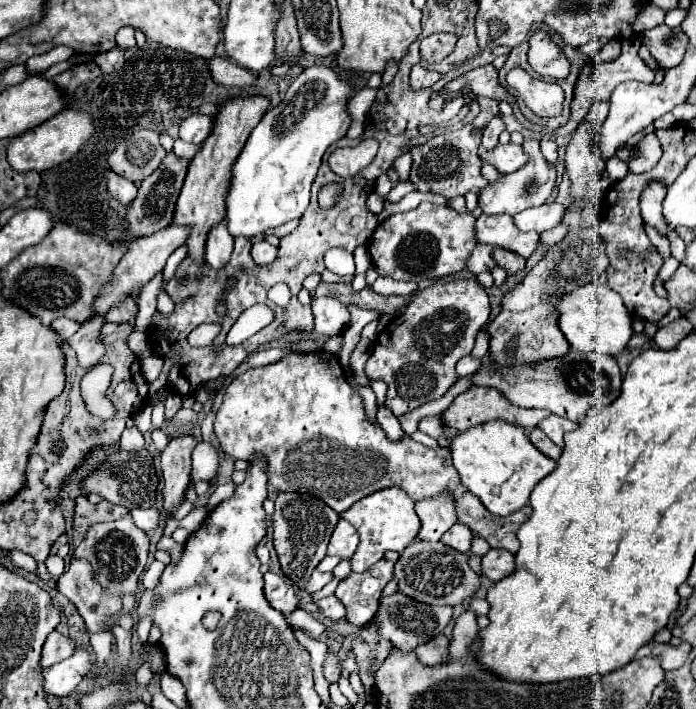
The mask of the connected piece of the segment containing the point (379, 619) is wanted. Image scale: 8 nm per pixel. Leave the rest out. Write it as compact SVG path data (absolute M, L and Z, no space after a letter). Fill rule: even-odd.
M396 591L392 595L382 595L378 599L378 611L372 619L372 625L376 627L378 635L382 639L388 639L394 647L398 647L402 651L412 651L420 643L426 643L434 635L442 633L444 627L452 621L452 611L454 609L450 605L442 605L442 607L436 605L434 607L434 605L418 603L418 601L410 599L408 595L402 595L400 591Z

